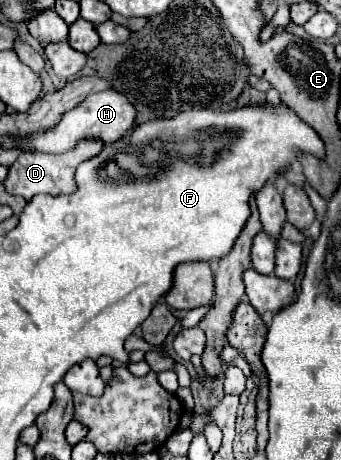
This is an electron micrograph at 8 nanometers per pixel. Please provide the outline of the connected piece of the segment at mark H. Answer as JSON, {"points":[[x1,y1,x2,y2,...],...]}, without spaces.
{"points":[[104,90,98,94,88,96,82,104,78,104,72,112,66,112,60,120,58,126,46,130,46,132,38,132,36,136,24,140,22,148,24,150,38,150,38,152,66,152,70,150,80,138,102,138,106,144,120,140,122,136,126,136,134,126,136,126,136,108,132,108,132,104,128,102,128,98,116,90]]}

